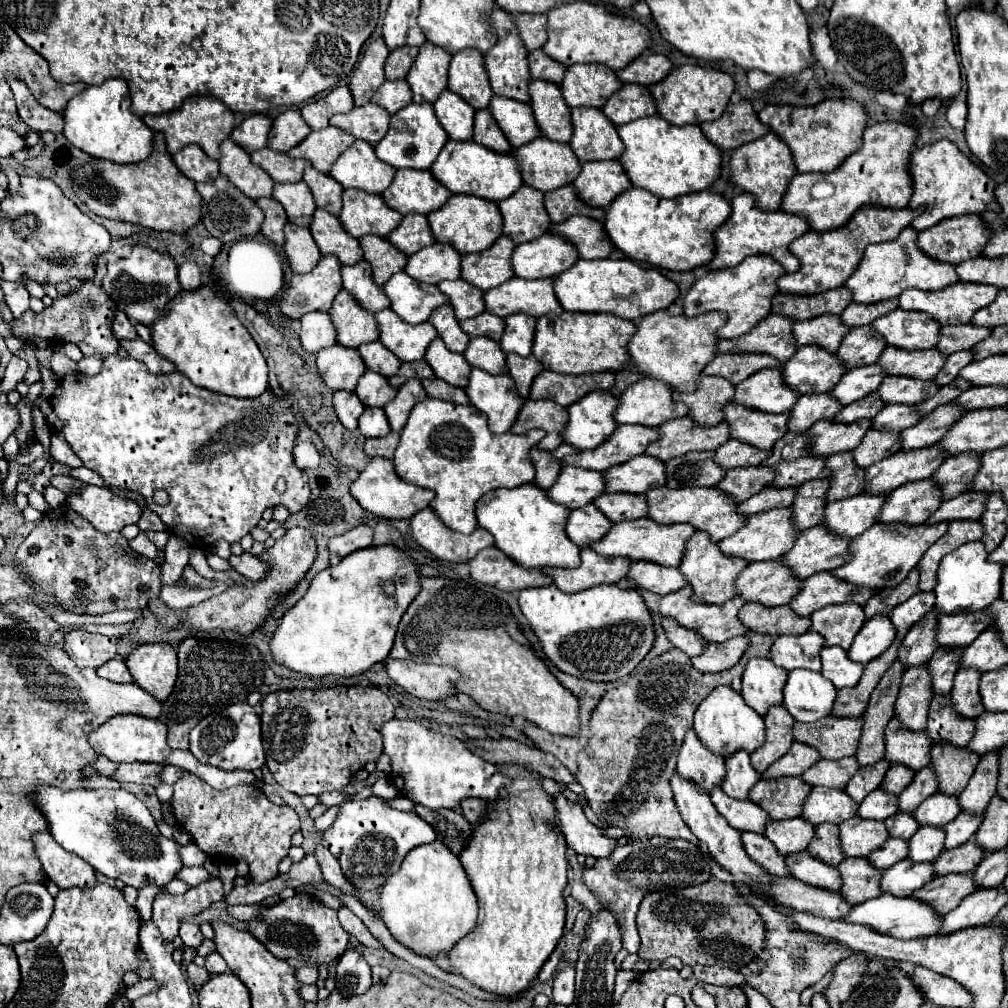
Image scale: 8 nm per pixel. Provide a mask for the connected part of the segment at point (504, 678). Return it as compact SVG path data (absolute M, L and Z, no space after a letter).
M421 577L419 579L421 591L405 611L395 645L389 653L393 659L413 659L415 663L435 663L435 665L451 665L455 667L461 677L457 681L457 691L467 693L477 705L491 713L503 713L507 717L521 715L527 721L535 723L537 727L553 733L553 735L577 735L577 709L579 703L547 669L547 665L537 659L531 651L527 639L521 635L517 621L509 609L509 605L495 597L493 593L481 589L469 581L457 579L443 579L443 577Z

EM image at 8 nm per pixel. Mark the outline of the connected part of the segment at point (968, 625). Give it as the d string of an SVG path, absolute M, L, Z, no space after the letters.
M985 611L965 615L939 615L935 627L935 641L941 649L967 647L981 631L989 627L991 619Z

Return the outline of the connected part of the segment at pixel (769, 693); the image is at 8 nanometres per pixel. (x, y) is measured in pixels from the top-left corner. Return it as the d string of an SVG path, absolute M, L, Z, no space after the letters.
M753 657L743 673L741 695L749 707L753 707L759 715L765 715L771 705L779 705L783 701L785 681L785 669L777 667L767 657Z

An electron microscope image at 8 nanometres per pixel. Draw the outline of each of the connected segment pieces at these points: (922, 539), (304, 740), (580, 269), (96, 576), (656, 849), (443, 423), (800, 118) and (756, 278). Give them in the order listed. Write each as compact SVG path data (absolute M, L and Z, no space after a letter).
M875 523L863 535L857 535L855 539L851 539L849 561L845 561L841 567L833 569L831 575L835 575L841 581L847 581L851 585L867 587L871 591L881 591L881 589L897 587L907 577L907 573L919 563L923 553L945 531L947 531L947 523L917 525L917 527L905 527L901 523L893 523L893 525Z
M377 687L275 691L261 701L261 733L267 767L275 781L297 795L339 791L351 775L383 753L379 727L395 717L389 697Z
M579 259L573 267L553 277L553 289L565 311L613 313L629 321L641 319L643 315L655 313L659 309L667 309L679 295L679 289L673 281L663 277L657 269L645 269L631 259Z
M67 505L43 515L19 545L15 563L25 573L25 579L53 593L59 607L81 615L145 609L147 601L157 597L163 587L159 563L135 553L121 533L99 533Z
M653 837L645 841L619 845L611 857L597 859L595 867L583 867L581 879L591 889L591 893L599 899L601 907L605 907L617 917L623 937L623 949L627 949L629 953L637 953L639 933L635 927L635 915L643 897L647 893L661 891L661 889L701 885L711 877L709 869L711 869L711 855L703 847L681 839L675 841L675 839Z
M423 399L409 415L395 449L395 473L417 487L435 491L431 509L453 531L471 533L477 527L475 503L481 495L499 487L519 487L533 481L529 451L545 433L531 429L523 435L495 435L487 427L487 417L473 405L457 405L441 399Z
M829 99L815 107L775 107L767 105L759 113L761 123L769 125L775 135L779 135L791 149L793 163L799 173L807 171L833 171L841 161L861 147L861 135L867 125L865 107L851 99Z
M757 255L757 257L747 257L739 265L731 269L719 269L719 271L709 271L701 279L693 283L689 293L683 299L683 315L685 317L697 317L707 311L719 311L727 317L727 323L717 331L717 339L733 339L749 333L763 317L769 315L769 305L771 297L777 293L775 281L783 275L785 271L781 265L777 265L771 257Z

